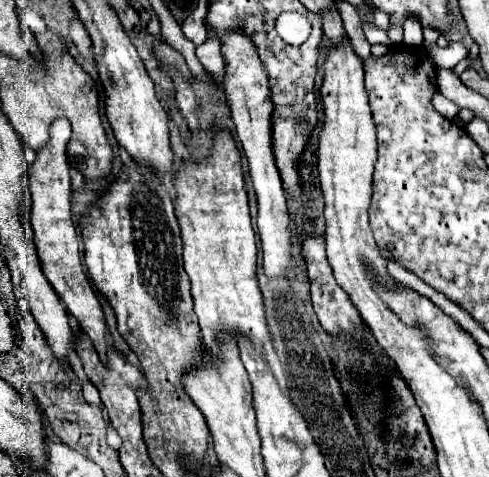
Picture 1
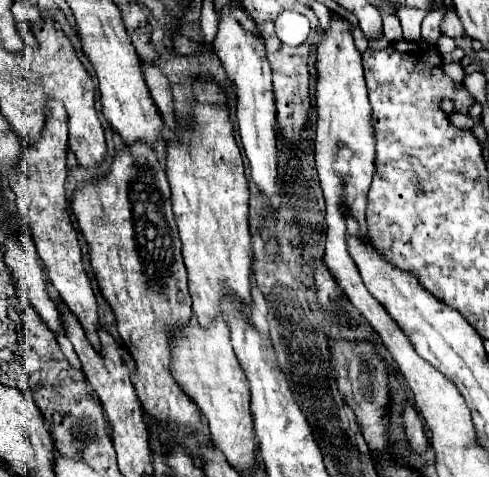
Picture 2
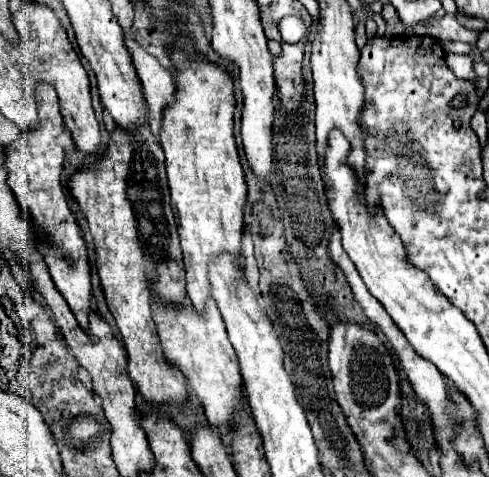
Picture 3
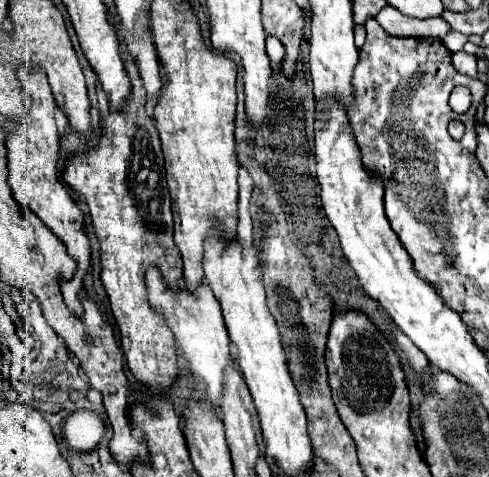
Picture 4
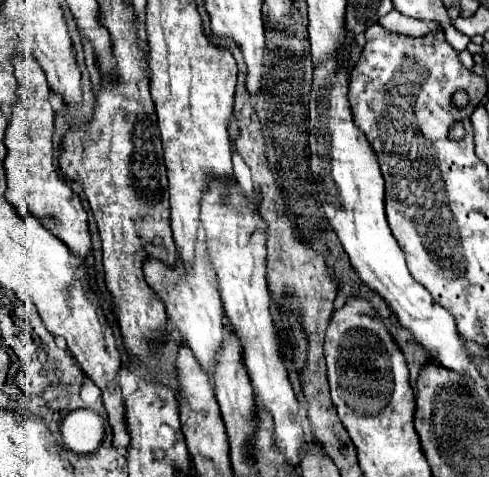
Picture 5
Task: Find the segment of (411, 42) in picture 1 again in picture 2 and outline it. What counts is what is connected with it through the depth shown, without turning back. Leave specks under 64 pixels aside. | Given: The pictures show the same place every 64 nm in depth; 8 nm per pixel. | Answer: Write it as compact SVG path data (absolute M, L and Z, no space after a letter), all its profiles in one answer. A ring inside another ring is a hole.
M400 8L400 22L404 40L420 40L421 24L426 16L426 10L416 10L416 8Z

